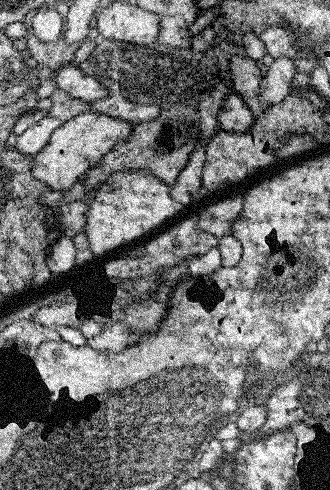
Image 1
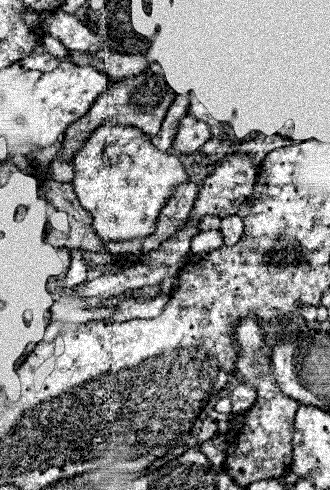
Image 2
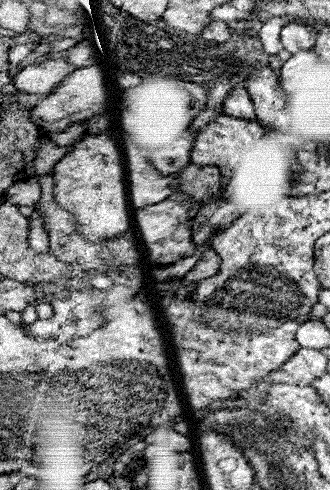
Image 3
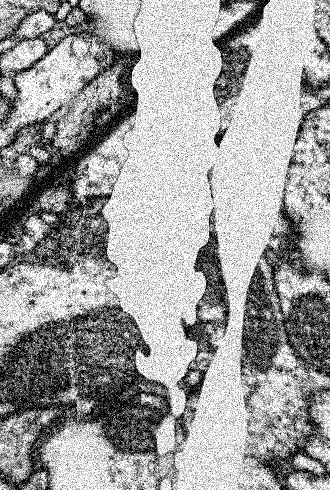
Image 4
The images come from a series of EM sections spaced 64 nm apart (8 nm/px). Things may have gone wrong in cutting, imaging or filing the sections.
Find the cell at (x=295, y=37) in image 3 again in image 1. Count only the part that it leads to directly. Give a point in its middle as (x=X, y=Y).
(x=279, y=42)

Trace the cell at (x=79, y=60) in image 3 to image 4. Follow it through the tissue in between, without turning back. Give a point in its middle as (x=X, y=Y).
(x=40, y=23)

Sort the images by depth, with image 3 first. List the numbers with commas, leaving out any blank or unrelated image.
3, 1, 2, 4

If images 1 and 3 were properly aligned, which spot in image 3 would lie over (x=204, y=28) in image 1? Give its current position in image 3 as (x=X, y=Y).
(x=222, y=16)

